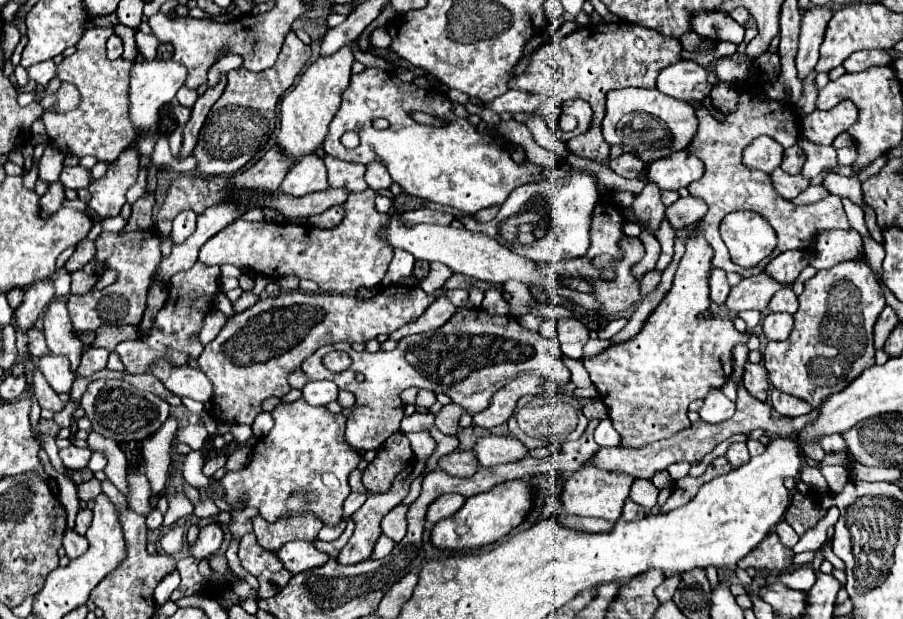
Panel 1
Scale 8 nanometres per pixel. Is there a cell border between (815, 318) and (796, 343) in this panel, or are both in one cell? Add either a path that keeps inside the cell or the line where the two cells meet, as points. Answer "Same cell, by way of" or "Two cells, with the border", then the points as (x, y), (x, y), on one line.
Same cell, by way of (799, 344)

